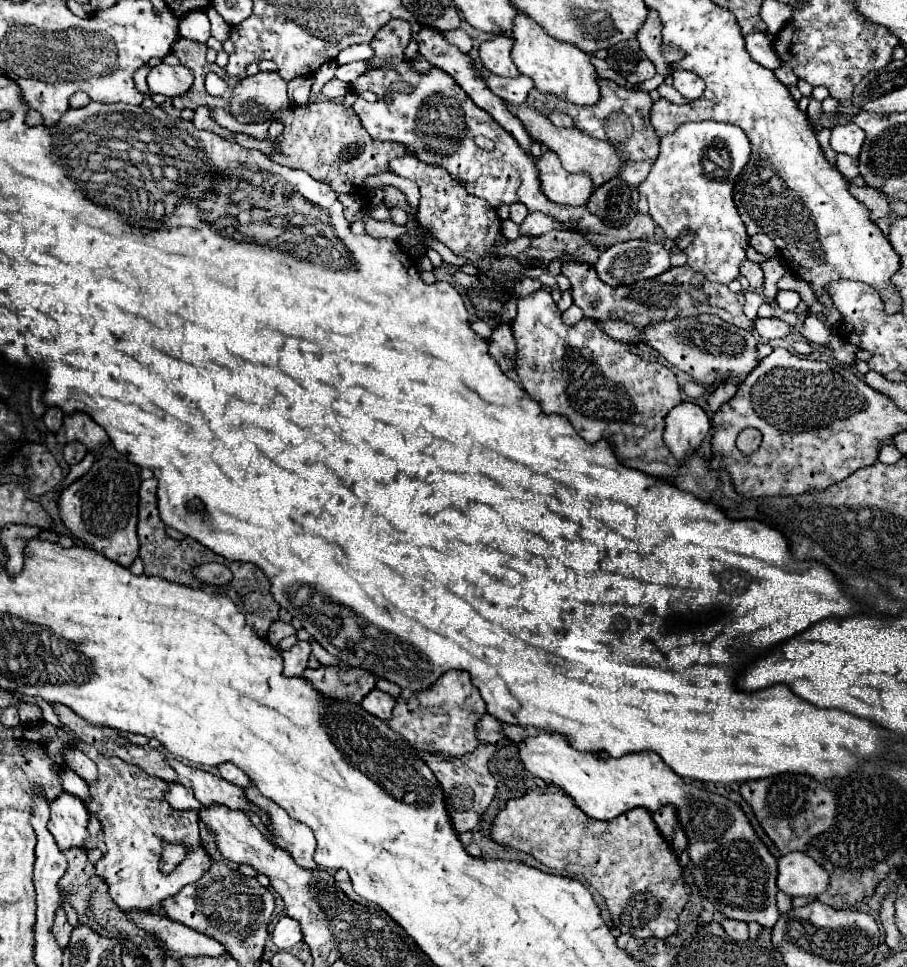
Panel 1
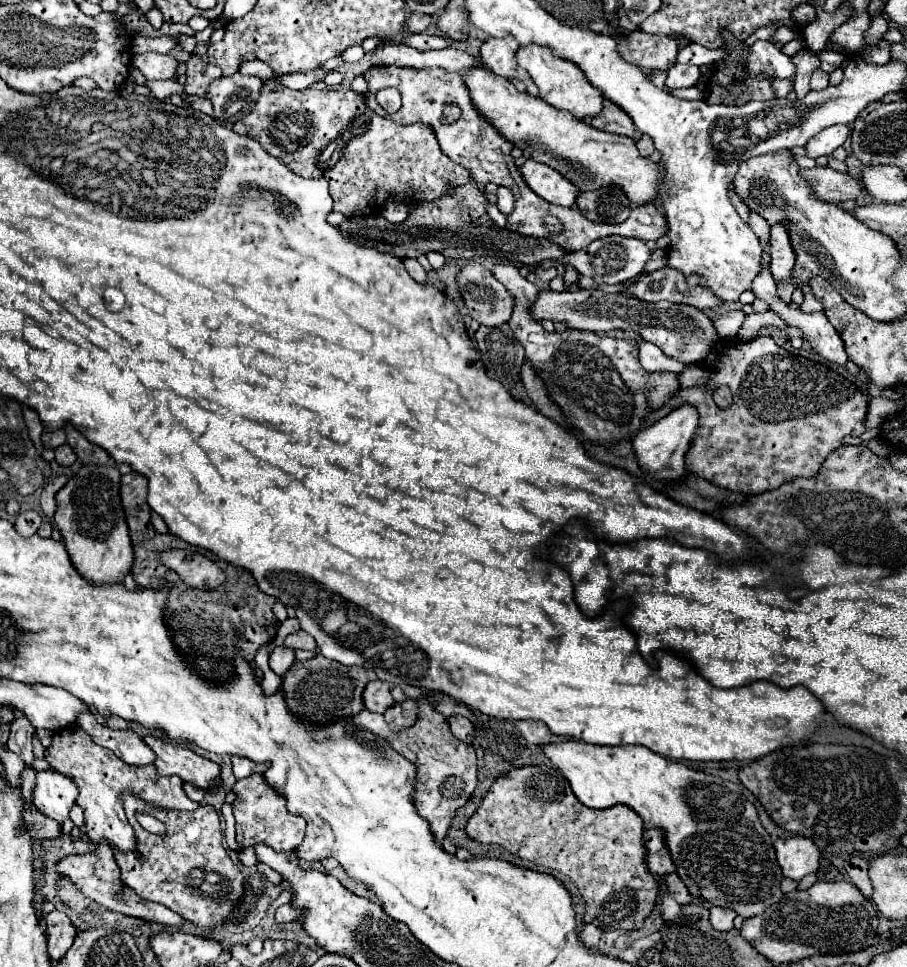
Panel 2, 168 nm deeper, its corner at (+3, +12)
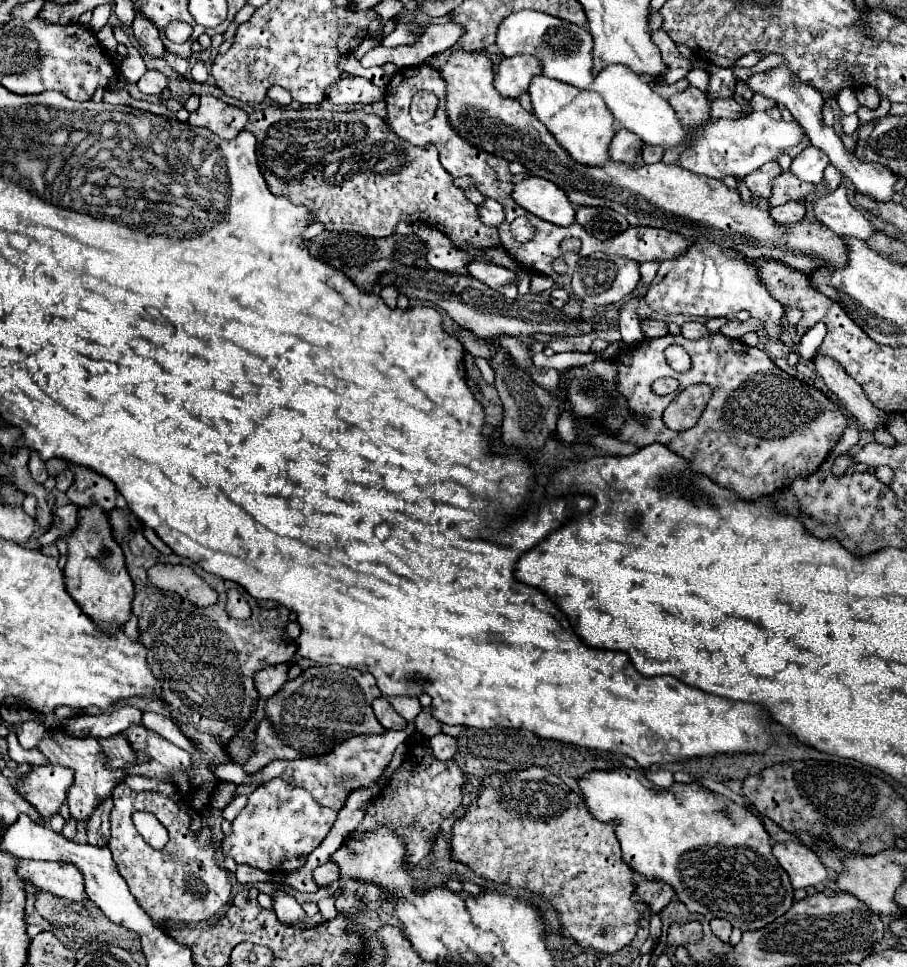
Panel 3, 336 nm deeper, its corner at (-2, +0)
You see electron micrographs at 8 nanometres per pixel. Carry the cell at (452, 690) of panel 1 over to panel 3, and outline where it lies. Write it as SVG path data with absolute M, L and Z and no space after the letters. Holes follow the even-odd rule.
M409 722L406 729L400 731L384 731L382 735L358 735L358 737L350 737L344 743L336 745L336 751L328 753L328 755L320 755L314 759L294 759L294 761L272 761L270 765L266 765L264 769L260 769L258 773L250 775L242 769L242 765L220 765L220 775L240 775L240 785L260 785L266 783L274 777L282 777L282 779L298 779L300 787L304 787L320 805L330 807L334 811L340 811L340 807L344 805L346 797L350 791L358 789L358 787L366 787L372 781L376 781L384 767L390 763L394 751L398 745L402 745L408 737L415 733L416 727L413 722Z

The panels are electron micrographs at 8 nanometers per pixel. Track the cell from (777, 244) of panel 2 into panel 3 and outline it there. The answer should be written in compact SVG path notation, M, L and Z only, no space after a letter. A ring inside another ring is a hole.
M794 201L770 209L770 215L778 225L800 223L800 219L804 219L804 213L806 213L806 207L802 203L794 203Z

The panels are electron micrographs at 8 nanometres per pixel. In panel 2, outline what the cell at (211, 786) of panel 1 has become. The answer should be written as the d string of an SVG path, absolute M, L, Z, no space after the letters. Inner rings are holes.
M145 735L143 741L155 751L157 759L153 761L155 769L159 775L179 775L183 781L189 781L189 783L195 783L197 787L205 789L207 791L207 785L219 775L219 765L197 755L195 751L191 751L187 745L181 745L181 743L171 743L171 741L165 741L165 739L159 739L159 737L153 737L153 735Z

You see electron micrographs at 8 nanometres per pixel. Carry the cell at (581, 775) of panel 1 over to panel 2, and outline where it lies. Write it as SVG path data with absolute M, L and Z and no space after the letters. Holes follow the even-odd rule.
M563 741L557 745L547 745L543 751L551 763L567 777L575 797L585 807L607 809L613 805L627 805L643 819L645 829L659 829L677 867L679 879L687 885L695 899L719 907L729 907L741 917L755 917L783 897L779 887L783 873L775 859L773 841L763 829L755 805L747 801L739 785L689 769L683 763L669 761L639 745L597 747L581 741Z

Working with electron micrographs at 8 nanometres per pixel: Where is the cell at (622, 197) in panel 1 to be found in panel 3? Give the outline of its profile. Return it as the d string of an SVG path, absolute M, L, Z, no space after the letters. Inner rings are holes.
M578 207L576 223L598 239L612 239L630 227L622 213L608 207Z

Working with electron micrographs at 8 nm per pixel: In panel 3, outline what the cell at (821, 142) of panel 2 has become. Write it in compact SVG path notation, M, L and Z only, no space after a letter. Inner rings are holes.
M806 147L794 161L792 161L792 167L790 171L802 179L802 181L808 181L808 183L816 183L820 185L824 179L822 179L822 173L824 169L830 165L830 159L828 155L824 155L824 151L820 151L818 147Z

